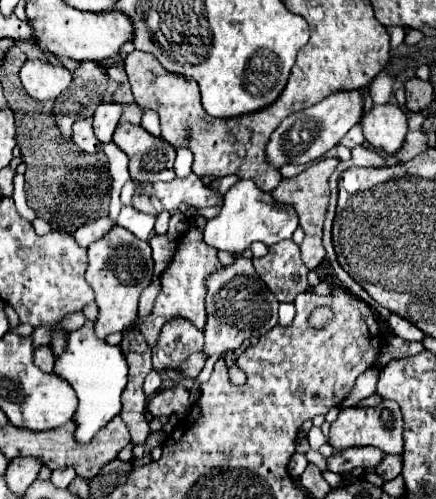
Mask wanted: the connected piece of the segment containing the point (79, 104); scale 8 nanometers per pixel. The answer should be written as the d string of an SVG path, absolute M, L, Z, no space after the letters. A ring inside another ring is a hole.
M83 62L73 76L73 92L67 90L57 98L55 108L55 124L61 128L61 136L71 138L71 126L75 120L91 118L95 108L103 102L103 94L107 90L107 74L97 68L95 62ZM79 74L89 74L79 76Z

